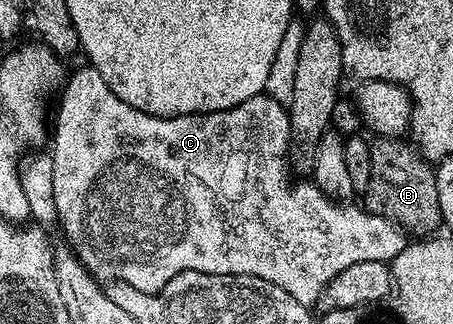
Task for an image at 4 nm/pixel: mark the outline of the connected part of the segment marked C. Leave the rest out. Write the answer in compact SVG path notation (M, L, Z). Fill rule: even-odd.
M82 65L77 72L70 74L60 88L61 104L57 107L57 124L51 127L51 158L53 161L53 192L55 193L55 209L59 227L65 230L64 238L81 260L86 270L97 281L116 281L126 283L140 291L156 293L184 271L202 271L216 275L250 275L263 281L271 281L279 285L295 301L306 305L316 304L323 289L343 269L350 265L359 265L359 261L379 261L389 263L404 249L407 242L406 232L394 227L391 221L365 210L364 206L348 207L345 201L334 201L324 191L317 188L316 183L292 183L289 180L289 151L291 152L291 125L286 104L275 101L267 94L256 95L243 101L238 107L226 111L208 111L202 115L175 115L172 119L164 119L161 115L148 115L127 101L119 101L115 93L103 81L101 74L88 65Z

